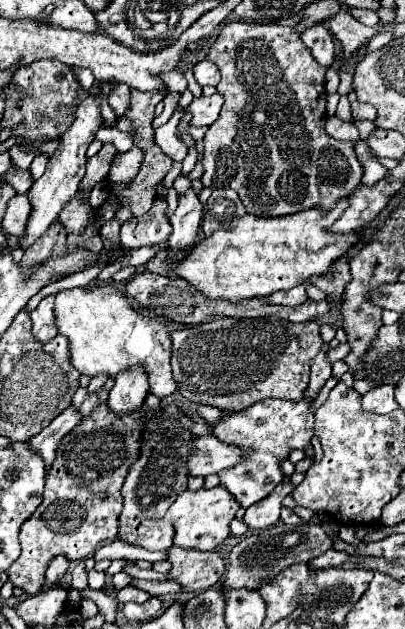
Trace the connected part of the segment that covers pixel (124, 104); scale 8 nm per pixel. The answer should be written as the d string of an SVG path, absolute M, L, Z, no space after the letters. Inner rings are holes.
M117 83L113 87L113 93L109 95L109 105L111 105L111 109L115 111L117 117L123 117L127 113L127 109L129 109L129 93L131 93L131 89L125 83Z

